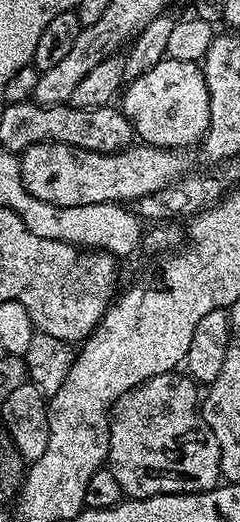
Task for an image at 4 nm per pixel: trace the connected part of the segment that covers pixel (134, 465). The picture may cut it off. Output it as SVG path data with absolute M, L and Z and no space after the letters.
M178 371L165 373L125 393L110 413L110 450L106 459L112 475L116 475L116 483L120 483L123 494L130 499L217 489L222 477L220 443L216 443L216 435L212 435L202 418L200 389L194 378Z

